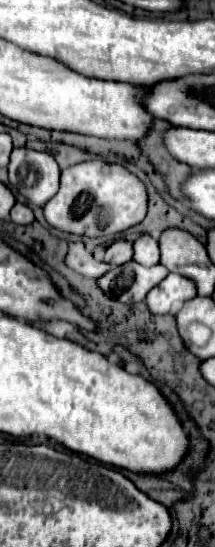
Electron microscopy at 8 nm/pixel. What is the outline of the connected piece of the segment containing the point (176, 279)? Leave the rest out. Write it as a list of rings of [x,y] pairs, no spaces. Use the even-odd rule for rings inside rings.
[[[168,274],[148,292],[146,302],[152,314],[176,314],[192,296],[196,296],[194,280],[180,274]]]

